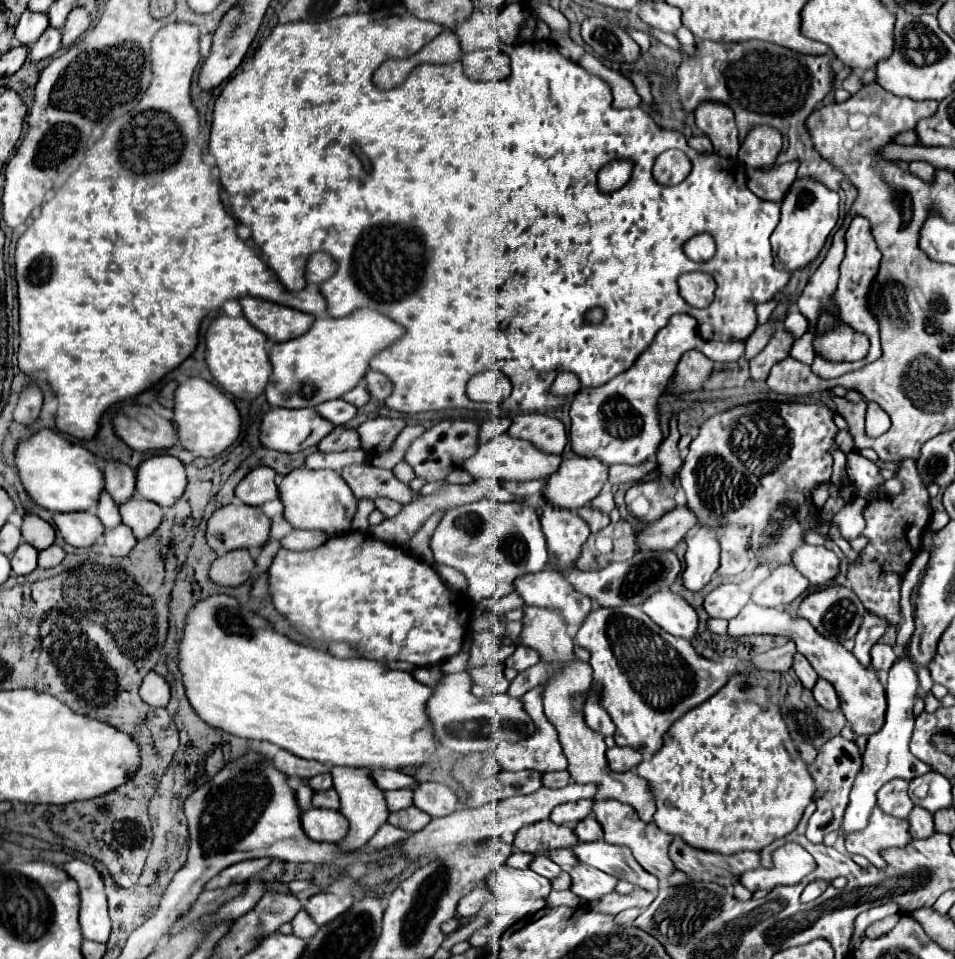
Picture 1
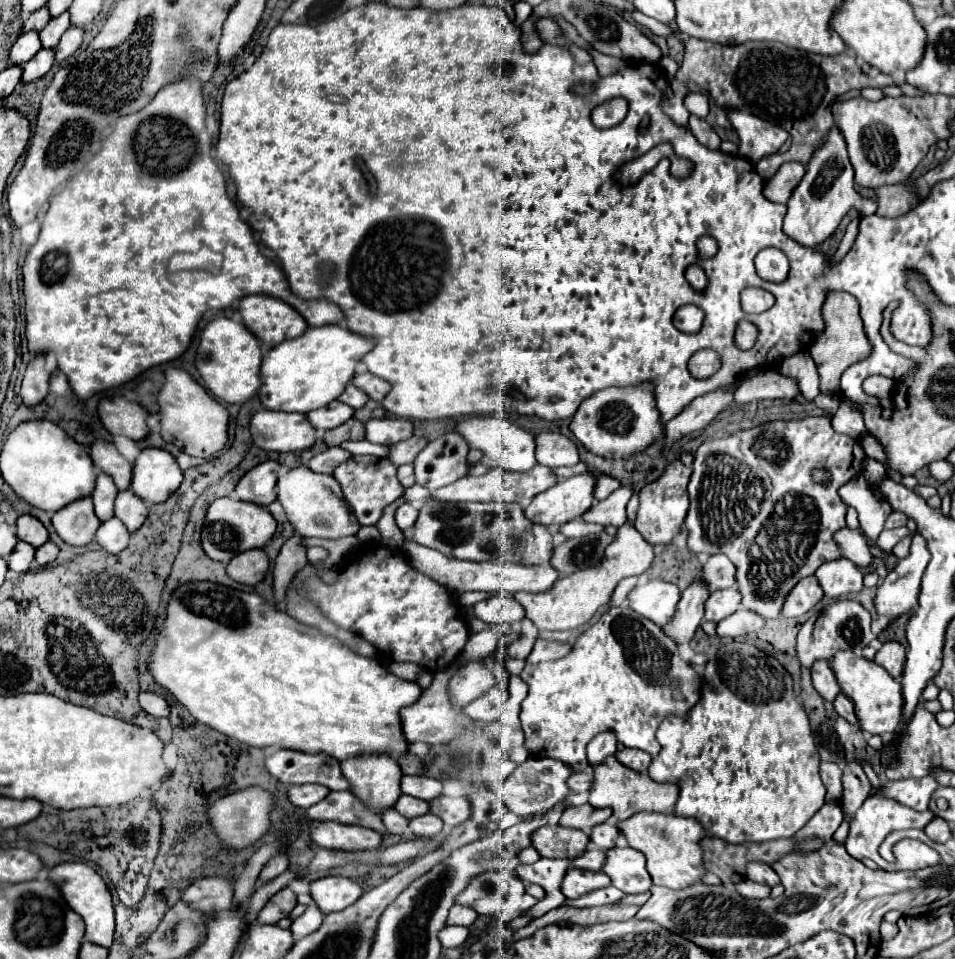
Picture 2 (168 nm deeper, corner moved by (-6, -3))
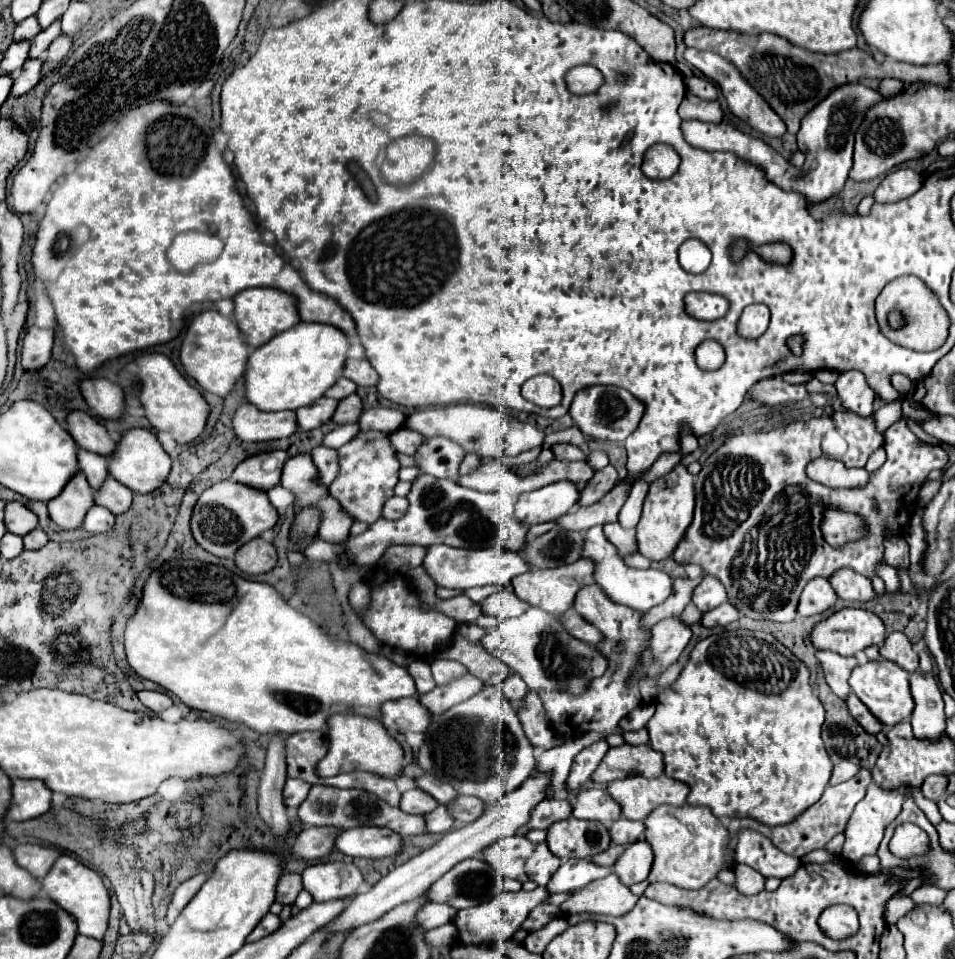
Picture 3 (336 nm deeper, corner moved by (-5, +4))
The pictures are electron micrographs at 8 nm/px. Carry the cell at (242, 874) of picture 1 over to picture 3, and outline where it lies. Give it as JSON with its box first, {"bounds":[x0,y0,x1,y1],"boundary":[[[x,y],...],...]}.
{"bounds":[166,874,208,924],"boundary":[[[196,874],[196,876],[192,876],[190,880],[186,880],[186,882],[182,882],[178,888],[176,888],[176,892],[174,892],[174,896],[172,896],[172,902],[170,902],[170,906],[168,906],[168,914],[166,914],[166,922],[168,924],[172,924],[174,920],[176,920],[176,916],[184,910],[184,906],[192,900],[192,896],[202,888],[202,884],[208,880],[208,876],[206,874]]]}

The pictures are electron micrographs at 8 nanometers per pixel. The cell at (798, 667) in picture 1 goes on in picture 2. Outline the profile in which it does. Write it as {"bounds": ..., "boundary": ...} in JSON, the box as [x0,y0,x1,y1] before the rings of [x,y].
{"bounds":[811,661,839,701],"boundary":[[[817,661],[811,667],[811,679],[813,679],[813,687],[819,691],[819,695],[827,701],[835,701],[835,697],[839,695],[839,683],[835,679],[835,671],[831,669],[831,665],[827,661]]]}

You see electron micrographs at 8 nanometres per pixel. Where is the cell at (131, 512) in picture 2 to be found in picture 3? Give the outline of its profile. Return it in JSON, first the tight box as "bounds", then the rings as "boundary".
{"bounds":[94,478,134,516],"boundary":[[[106,478],[106,484],[102,484],[98,492],[94,492],[94,502],[108,508],[116,516],[128,512],[132,500],[134,500],[134,492],[114,478]]]}

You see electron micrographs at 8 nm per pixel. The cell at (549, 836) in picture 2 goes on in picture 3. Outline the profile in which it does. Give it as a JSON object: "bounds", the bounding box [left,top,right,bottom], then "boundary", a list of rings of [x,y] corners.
{"bounds":[546,818,612,858],"boundary":[[[566,818],[548,828],[546,844],[558,858],[592,858],[610,848],[612,840],[598,822]]]}

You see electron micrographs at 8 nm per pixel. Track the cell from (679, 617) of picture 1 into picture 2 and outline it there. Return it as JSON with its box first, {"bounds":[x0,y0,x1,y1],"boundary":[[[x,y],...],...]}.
{"bounds":[627,579,681,627],"boundary":[[[651,579],[645,585],[637,585],[627,595],[629,607],[635,613],[651,619],[659,627],[673,617],[679,597],[681,591],[677,585],[659,579]]]}

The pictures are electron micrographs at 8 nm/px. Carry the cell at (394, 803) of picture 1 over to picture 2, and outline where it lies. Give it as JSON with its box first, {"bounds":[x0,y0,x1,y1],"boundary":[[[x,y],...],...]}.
{"bounds":[395,795,431,819],"boundary":[[[401,795],[399,801],[395,803],[395,809],[407,817],[407,819],[413,819],[413,817],[419,817],[419,815],[425,815],[429,813],[431,805],[423,799],[417,799],[417,797],[411,797],[411,795]]]}

